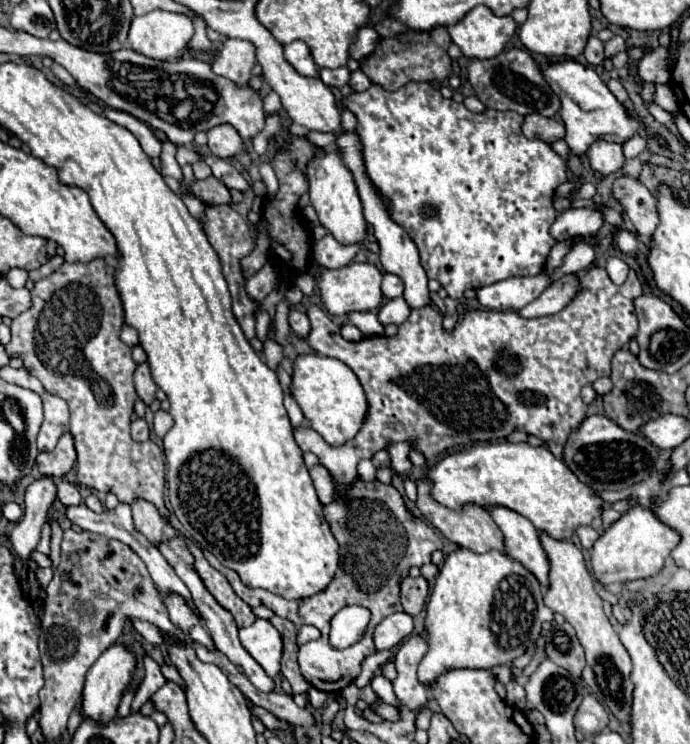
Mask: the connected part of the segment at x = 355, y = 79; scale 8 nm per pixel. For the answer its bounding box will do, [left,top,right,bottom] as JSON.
[348,70,372,92]

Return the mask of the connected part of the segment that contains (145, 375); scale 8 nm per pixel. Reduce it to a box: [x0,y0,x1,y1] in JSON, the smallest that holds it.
[134,364,156,406]

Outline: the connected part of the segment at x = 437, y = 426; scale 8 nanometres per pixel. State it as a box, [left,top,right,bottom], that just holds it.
[294,266,642,486]

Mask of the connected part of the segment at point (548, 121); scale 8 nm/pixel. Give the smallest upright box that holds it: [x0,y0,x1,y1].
[522,114,566,144]

